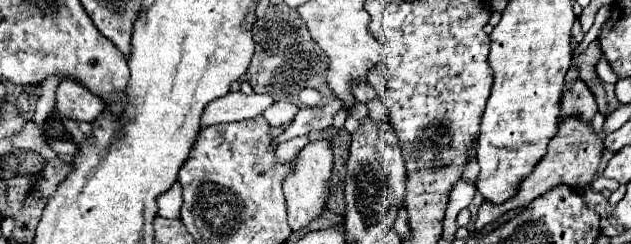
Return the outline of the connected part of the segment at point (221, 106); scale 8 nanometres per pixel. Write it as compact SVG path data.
M241 91L229 93L225 97L216 99L207 105L203 117L201 117L201 127L215 125L215 123L235 123L235 121L245 121L261 115L273 99L269 95L243 95Z

